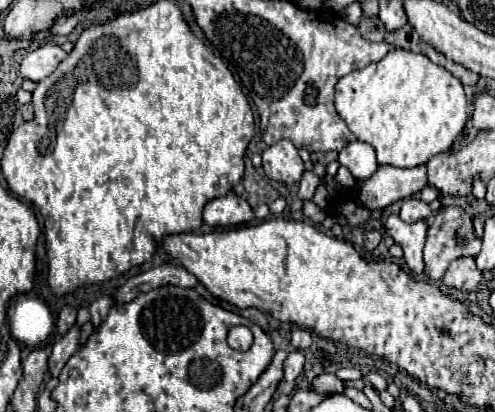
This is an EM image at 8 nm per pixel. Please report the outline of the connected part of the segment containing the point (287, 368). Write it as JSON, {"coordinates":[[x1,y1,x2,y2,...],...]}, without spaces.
{"coordinates":[[291,351,283,363,283,371,285,371,285,381,295,381,301,373,303,373,303,365,305,365,305,357,301,351]]}

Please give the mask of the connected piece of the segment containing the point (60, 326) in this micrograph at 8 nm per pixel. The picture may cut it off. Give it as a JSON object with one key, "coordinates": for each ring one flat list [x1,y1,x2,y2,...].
{"coordinates":[[65,305,61,311,59,311,59,317,57,317,57,333,63,335,67,333,67,329,71,325,75,325,75,315,77,315,77,309,71,307,71,305]]}

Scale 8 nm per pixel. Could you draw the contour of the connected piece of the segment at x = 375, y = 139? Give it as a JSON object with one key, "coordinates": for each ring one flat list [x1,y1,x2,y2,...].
{"coordinates":[[393,49,381,61,339,79,335,89,339,117,359,141,371,143,379,165,417,167,451,149,469,119,463,85,427,55]]}

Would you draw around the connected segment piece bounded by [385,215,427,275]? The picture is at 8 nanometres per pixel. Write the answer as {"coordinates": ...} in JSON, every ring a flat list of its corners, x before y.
{"coordinates":[[389,215,385,219,385,235,393,237,393,241,403,249,405,263,413,275,421,275,423,271,423,245,427,235,425,221,405,223,397,215]]}

